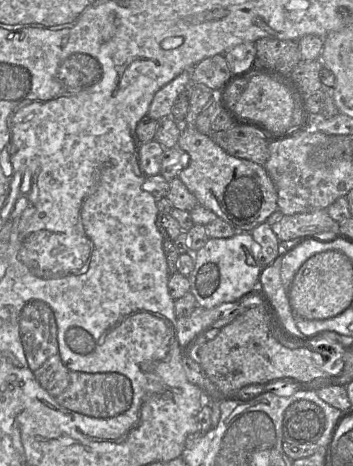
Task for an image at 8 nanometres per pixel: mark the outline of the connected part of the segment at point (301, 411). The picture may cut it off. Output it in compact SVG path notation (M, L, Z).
M300 399L289 405L285 411L284 439L296 443L314 443L323 435L325 426L323 410L310 400Z

